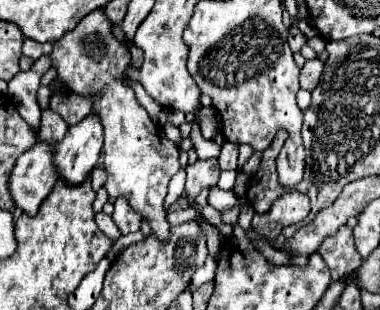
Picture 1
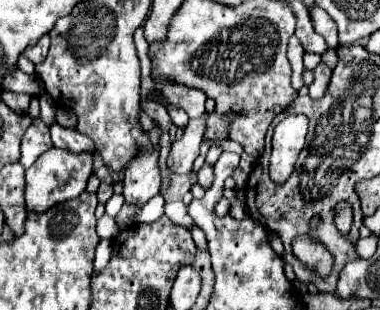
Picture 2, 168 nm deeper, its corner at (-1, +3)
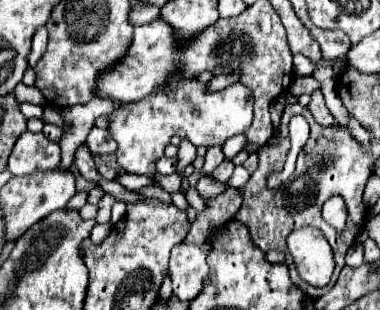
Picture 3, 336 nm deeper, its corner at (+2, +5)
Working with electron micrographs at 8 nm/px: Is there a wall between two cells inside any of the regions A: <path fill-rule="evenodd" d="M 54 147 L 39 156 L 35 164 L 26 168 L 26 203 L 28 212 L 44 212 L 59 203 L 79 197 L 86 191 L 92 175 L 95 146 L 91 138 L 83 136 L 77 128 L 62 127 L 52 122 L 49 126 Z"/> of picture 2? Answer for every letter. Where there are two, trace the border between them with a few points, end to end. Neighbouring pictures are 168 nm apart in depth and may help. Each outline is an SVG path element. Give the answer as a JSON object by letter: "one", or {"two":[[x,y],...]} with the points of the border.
{"A":{"two":[[54,146],[66,147],[73,151],[86,150],[93,152]]}}

